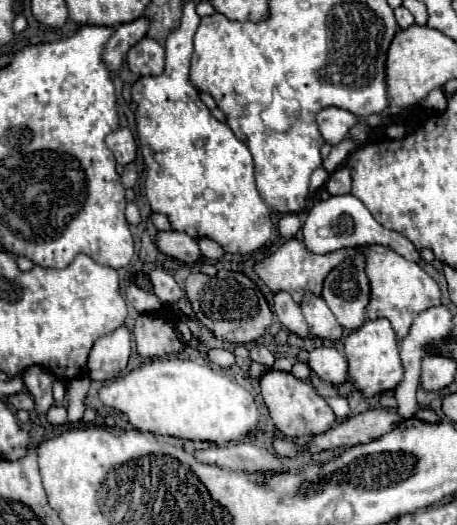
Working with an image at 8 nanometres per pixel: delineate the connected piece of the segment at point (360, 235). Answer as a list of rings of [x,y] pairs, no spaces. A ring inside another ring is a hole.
[[[332,195],[324,201],[316,201],[308,213],[308,219],[302,227],[302,233],[304,233],[304,245],[312,253],[332,253],[332,251],[338,251],[344,247],[364,247],[364,245],[370,247],[370,245],[378,243],[378,245],[384,245],[388,249],[394,249],[396,253],[400,253],[402,257],[406,257],[412,263],[424,265],[416,247],[402,233],[396,233],[392,229],[382,227],[370,215],[370,211],[364,207],[364,203],[360,199],[356,199],[354,195]]]

